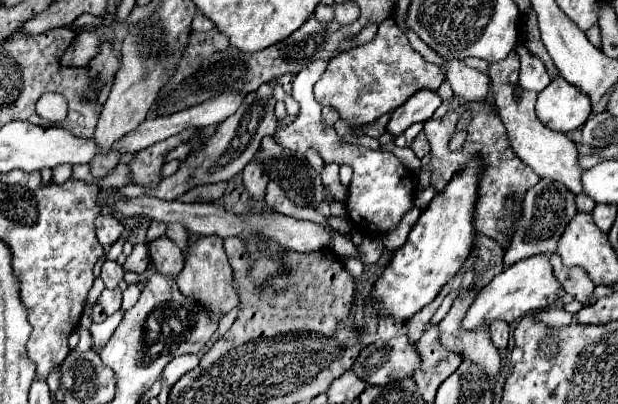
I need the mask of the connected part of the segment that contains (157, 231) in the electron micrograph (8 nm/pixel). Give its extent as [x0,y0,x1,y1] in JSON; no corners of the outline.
[147,221,165,247]

